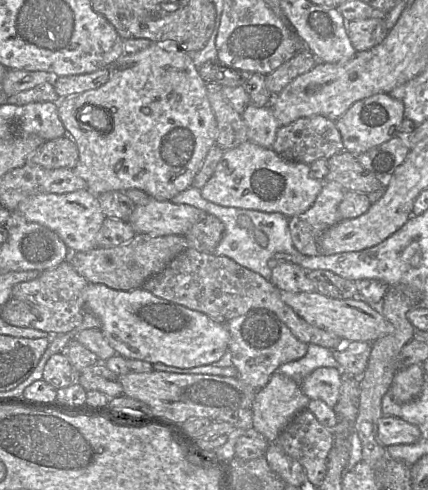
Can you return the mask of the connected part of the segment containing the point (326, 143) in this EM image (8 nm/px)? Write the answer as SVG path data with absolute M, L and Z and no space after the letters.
M321 115L280 126L271 149L285 160L308 165L345 150L335 122Z

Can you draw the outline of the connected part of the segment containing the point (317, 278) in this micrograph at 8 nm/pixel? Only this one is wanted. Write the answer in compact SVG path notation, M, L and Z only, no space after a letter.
M328 270L306 271L315 284L316 292L333 299L346 300L358 297L356 282L345 279Z

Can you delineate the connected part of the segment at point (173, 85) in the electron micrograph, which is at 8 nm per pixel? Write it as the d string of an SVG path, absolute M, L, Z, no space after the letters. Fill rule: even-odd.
M151 43L135 54L123 54L110 67L109 79L102 86L68 98L57 104L59 118L67 135L76 143L78 162L74 173L85 180L87 189L95 195L109 191L124 192L139 189L151 198L169 201L192 186L194 176L200 169L208 151L216 145L217 123L212 111L207 83L201 78L190 55L174 50L175 45ZM84 106L101 108L109 116L109 129L96 131L92 125L80 123L82 118L91 120L92 112L84 112Z

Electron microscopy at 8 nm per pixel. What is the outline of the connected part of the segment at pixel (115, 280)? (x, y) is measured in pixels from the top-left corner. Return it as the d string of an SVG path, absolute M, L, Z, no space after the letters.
M136 233L129 242L120 246L71 252L67 262L89 283L128 291L141 288L147 279L160 273L176 255L187 248L188 242L182 235L151 236Z

